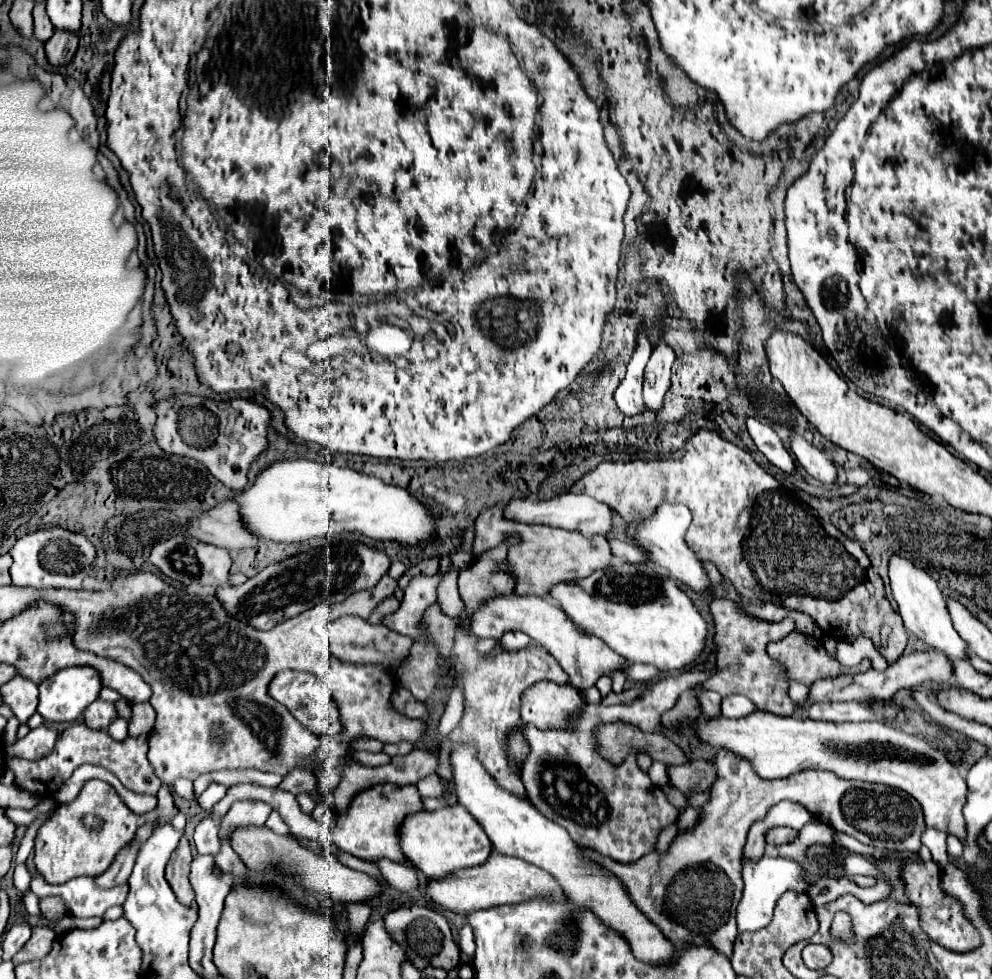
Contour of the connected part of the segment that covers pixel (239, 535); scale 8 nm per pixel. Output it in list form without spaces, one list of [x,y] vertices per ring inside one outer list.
[[[225,500],[195,518],[189,524],[189,534],[199,538],[201,542],[215,544],[227,550],[253,548],[263,542],[259,536],[253,536],[253,532],[241,522],[239,506],[233,500]]]

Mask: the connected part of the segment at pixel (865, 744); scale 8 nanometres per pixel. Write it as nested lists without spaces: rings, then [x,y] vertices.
[[[753,712],[747,718],[739,720],[729,720],[723,716],[717,716],[713,720],[703,720],[699,718],[693,728],[701,736],[703,742],[719,748],[733,750],[735,754],[747,758],[757,774],[765,780],[773,778],[785,778],[795,772],[803,770],[827,770],[835,772],[839,778],[847,780],[861,780],[861,782],[879,782],[887,784],[891,788],[905,790],[909,796],[913,796],[925,814],[925,824],[929,828],[937,828],[945,834],[955,834],[959,840],[965,838],[965,826],[963,826],[963,804],[965,804],[965,794],[967,794],[967,784],[965,778],[959,774],[959,768],[939,750],[931,748],[927,742],[909,736],[905,732],[897,732],[895,728],[881,724],[881,722],[819,722],[811,720],[807,716],[789,716],[781,718],[769,712]]]

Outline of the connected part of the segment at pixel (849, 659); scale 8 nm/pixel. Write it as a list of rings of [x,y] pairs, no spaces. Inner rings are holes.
[[[861,634],[837,640],[835,656],[847,668],[855,668],[863,658],[871,660],[875,670],[885,670],[889,666],[887,660],[881,656],[881,652],[875,648],[875,644],[867,636],[861,636]]]

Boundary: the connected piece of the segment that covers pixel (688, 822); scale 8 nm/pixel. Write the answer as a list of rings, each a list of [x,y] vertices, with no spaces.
[[[687,808],[687,812],[683,812],[681,818],[679,818],[679,822],[677,822],[677,824],[679,824],[679,834],[687,832],[689,828],[695,828],[697,822],[699,822],[699,816],[701,816],[701,814],[697,814],[697,810]]]

